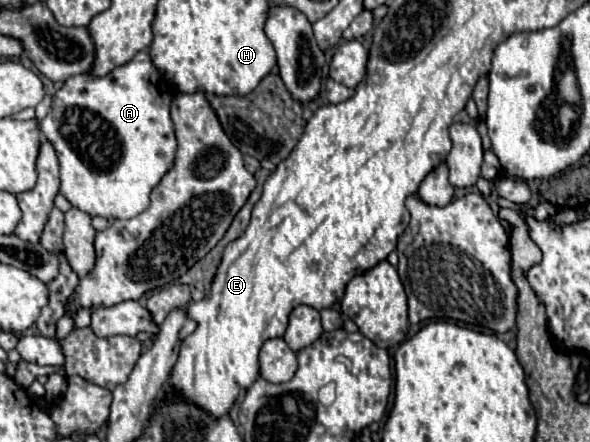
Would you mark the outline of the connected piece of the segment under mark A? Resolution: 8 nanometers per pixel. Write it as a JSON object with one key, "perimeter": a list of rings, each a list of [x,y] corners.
{"perimeter":[[[138,52],[128,64],[114,68],[102,78],[72,76],[56,92],[52,110],[42,120],[42,134],[52,142],[60,162],[60,194],[78,210],[106,220],[132,218],[150,204],[150,192],[170,170],[176,154],[174,126],[170,120],[172,90],[154,68],[148,52]]]}

